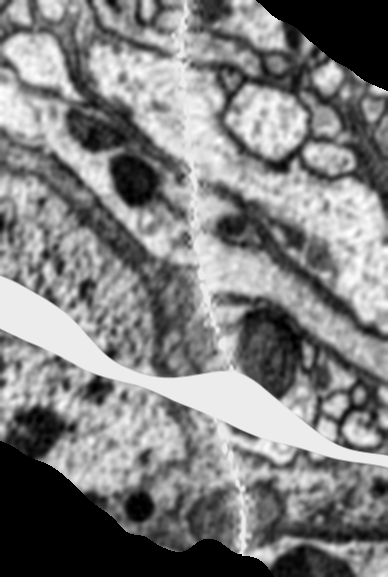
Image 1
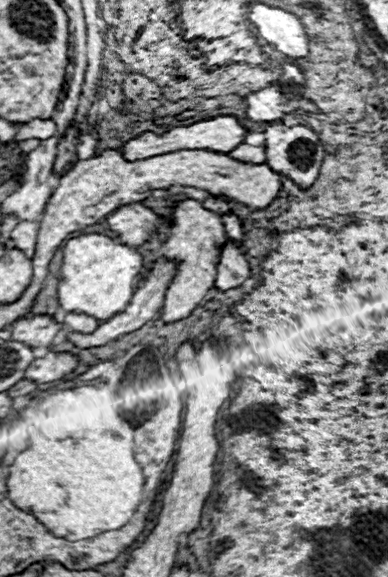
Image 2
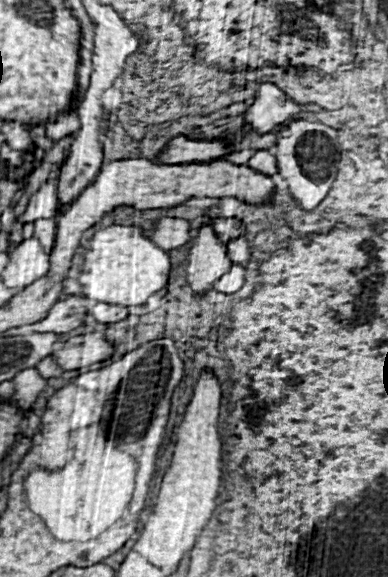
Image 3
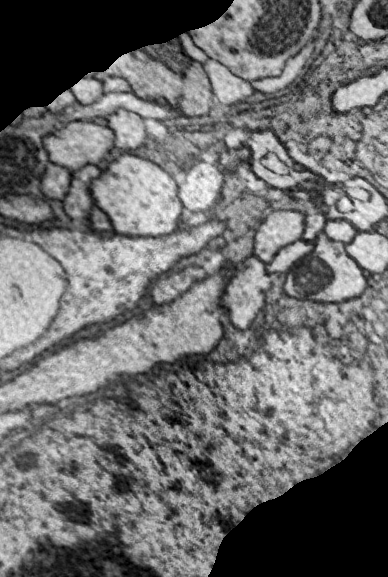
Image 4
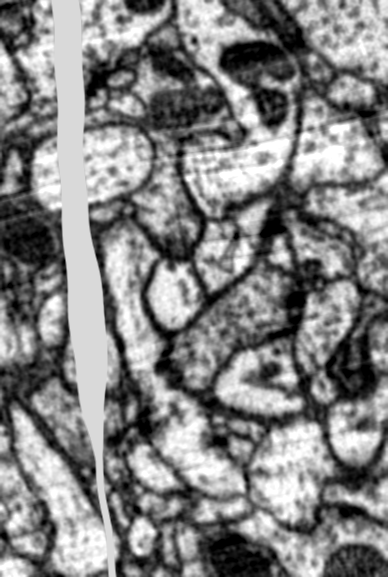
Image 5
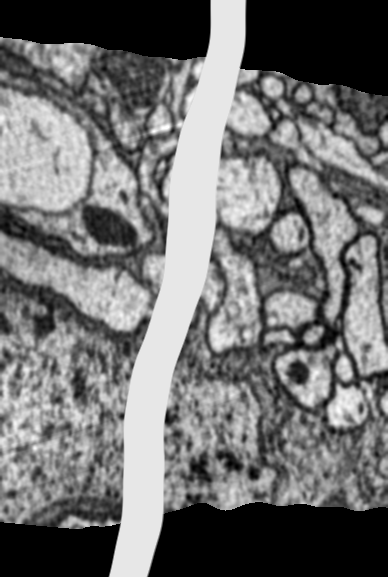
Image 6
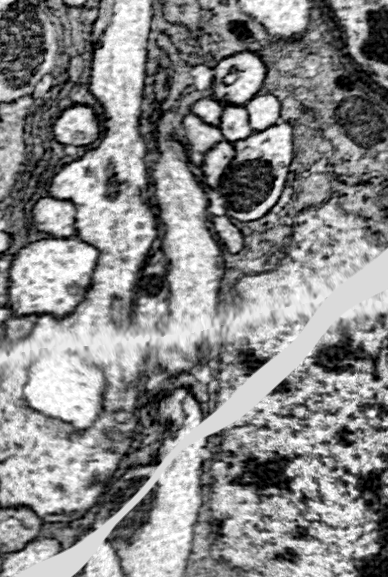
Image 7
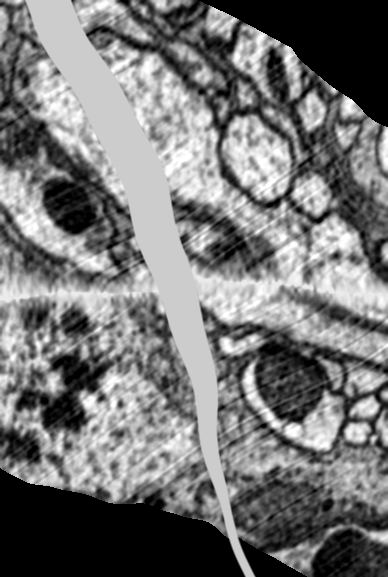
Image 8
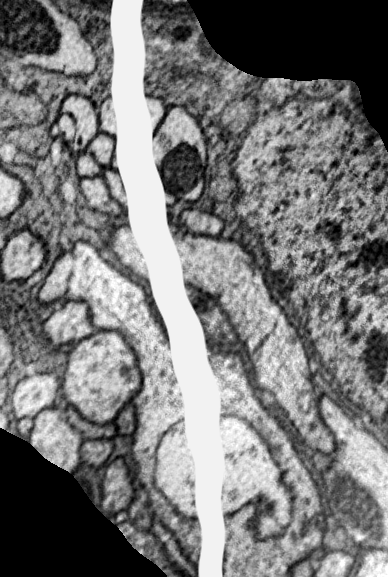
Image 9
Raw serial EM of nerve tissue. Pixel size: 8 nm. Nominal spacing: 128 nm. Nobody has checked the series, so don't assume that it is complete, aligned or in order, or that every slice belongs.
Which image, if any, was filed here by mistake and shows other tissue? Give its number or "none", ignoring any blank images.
5

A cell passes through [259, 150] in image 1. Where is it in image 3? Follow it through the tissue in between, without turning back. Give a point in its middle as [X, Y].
[124, 266]

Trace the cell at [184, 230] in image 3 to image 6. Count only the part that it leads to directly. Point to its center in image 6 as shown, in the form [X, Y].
[289, 234]

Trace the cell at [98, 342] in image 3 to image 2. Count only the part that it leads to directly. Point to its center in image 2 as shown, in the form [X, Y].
[53, 366]

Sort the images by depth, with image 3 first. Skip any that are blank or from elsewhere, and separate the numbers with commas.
3, 2, 6, 4, 9, 7, 8, 1

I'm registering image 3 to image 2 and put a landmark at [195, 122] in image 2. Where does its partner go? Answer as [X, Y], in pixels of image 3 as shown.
[211, 120]

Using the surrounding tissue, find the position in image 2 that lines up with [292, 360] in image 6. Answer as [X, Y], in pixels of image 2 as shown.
[251, 195]

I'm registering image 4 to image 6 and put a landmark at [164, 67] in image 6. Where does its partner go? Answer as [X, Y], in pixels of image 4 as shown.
[24, 145]

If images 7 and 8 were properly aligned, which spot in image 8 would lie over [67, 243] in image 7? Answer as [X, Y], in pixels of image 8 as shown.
[281, 204]

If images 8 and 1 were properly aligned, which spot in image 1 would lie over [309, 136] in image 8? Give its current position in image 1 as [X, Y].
[326, 117]

